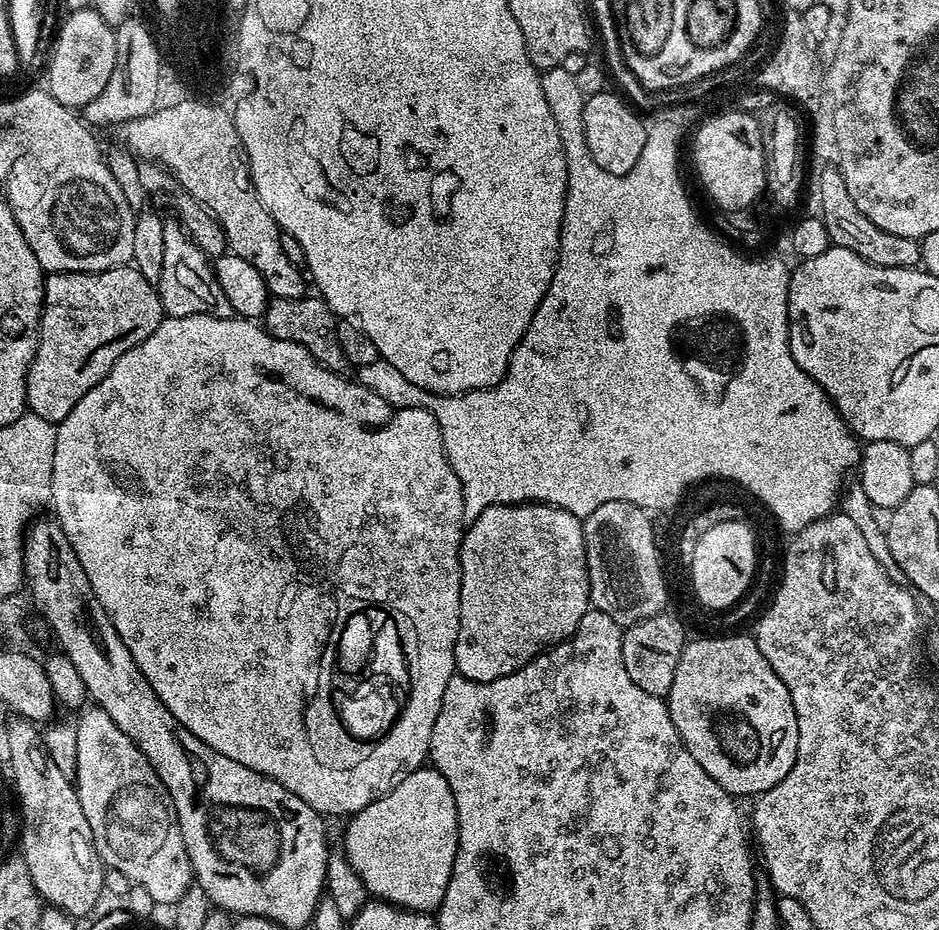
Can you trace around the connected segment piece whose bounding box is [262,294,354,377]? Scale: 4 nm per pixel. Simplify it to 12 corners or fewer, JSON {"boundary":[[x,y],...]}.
{"boundary":[[319,295],[272,298],[262,323],[326,370],[351,377],[338,317]]}

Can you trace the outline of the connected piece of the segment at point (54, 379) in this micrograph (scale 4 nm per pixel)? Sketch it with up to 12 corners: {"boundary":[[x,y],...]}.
{"boundary":[[134,266],[51,273],[28,408],[54,425],[165,319]]}

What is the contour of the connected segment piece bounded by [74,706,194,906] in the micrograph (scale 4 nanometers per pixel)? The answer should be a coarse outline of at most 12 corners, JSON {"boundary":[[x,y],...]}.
{"boundary":[[106,710],[75,721],[108,868],[171,906],[194,877],[164,785]]}

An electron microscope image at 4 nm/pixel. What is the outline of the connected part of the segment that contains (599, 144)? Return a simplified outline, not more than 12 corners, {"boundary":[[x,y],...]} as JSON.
{"boundary":[[615,91],[585,99],[582,126],[594,162],[625,176],[650,132]]}

